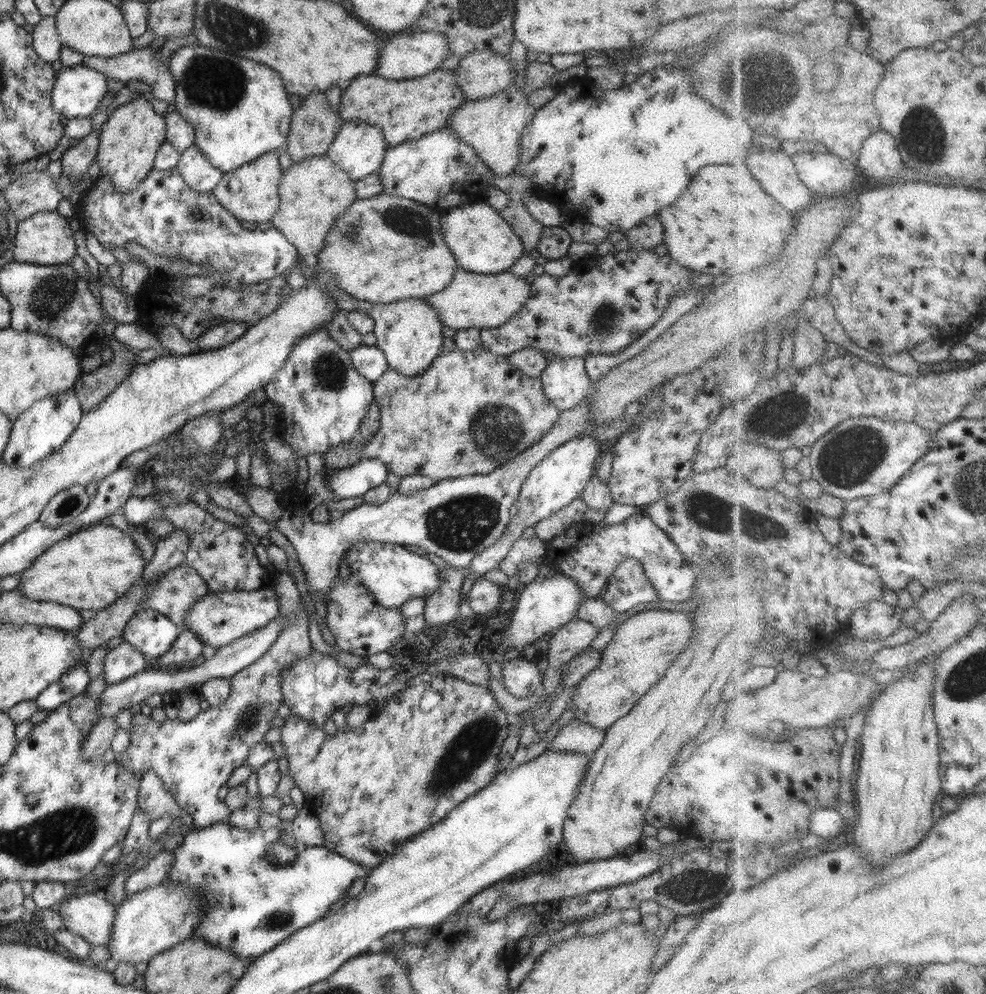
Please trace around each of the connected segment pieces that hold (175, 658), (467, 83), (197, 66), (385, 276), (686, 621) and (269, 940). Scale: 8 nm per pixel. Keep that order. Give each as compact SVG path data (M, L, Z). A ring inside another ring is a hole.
M182 630L178 638L174 640L172 648L165 655L153 658L150 661L150 668L179 668L192 665L194 660L201 655L205 644L199 640L191 630Z
M488 49L465 55L453 72L455 84L466 101L494 96L513 84L517 76L508 54L502 56Z
M195 44L174 52L169 69L175 82L176 111L194 128L194 145L214 168L232 172L286 144L294 110L278 72Z
M383 192L365 199L357 198L328 229L324 248L317 254L317 266L339 278L340 290L366 303L388 304L433 295L446 288L454 271L460 268L444 242L440 215L440 211L425 204Z
M647 610L636 613L620 622L612 640L601 650L601 661L576 686L568 710L575 710L578 722L588 723L605 731L637 704L637 700L652 688L674 662L674 659L690 644L695 635L693 613L670 610Z
M229 822L192 827L178 848L173 850L171 869L165 880L181 882L197 890L201 898L201 915L192 936L206 941L212 947L226 949L238 959L255 959L285 941L294 932L314 924L328 914L332 903L338 902L348 892L356 878L367 878L367 868L332 852L326 847L300 846L293 863L280 867L267 860L267 846L279 838L280 829L246 831L231 826Z

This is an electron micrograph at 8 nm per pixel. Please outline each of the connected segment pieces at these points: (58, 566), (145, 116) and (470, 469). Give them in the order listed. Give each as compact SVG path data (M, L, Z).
M98 524L47 548L23 570L17 589L30 601L58 603L86 615L115 604L142 580L145 561L134 540L118 528Z
M136 97L112 110L111 116L101 126L99 147L96 151L98 164L103 174L110 177L111 183L120 192L133 189L149 175L161 144L166 142L166 121L164 115L156 114L154 101L146 97Z
M482 346L474 350L460 350L456 347L451 352L441 351L441 353L434 359L434 362L422 373L416 376L402 376L399 372L389 368L376 382L373 383L373 395L375 401L380 405L381 417L379 429L374 433L374 436L365 441L357 437L352 441L359 443L360 454L364 459L380 460L388 471L393 472L399 477L421 475L428 476L432 481L438 483L445 479L458 479L464 476L482 475L491 473L506 461L522 454L534 443L537 443L558 420L560 411L546 398L543 393L543 386L539 377L528 376L522 374L517 368L514 368L505 355L494 354L488 352Z

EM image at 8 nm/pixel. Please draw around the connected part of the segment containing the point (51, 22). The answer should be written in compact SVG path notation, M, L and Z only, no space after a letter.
M41 17L38 24L35 24L32 32L32 41L34 42L32 49L36 54L44 60L44 62L54 62L60 58L60 52L63 49L58 31L55 27L55 19L53 17Z

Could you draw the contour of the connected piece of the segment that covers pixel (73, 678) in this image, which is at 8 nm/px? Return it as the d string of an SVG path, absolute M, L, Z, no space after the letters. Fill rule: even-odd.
M86 663L69 668L58 682L49 684L34 700L39 710L52 711L67 700L86 691L90 678Z

